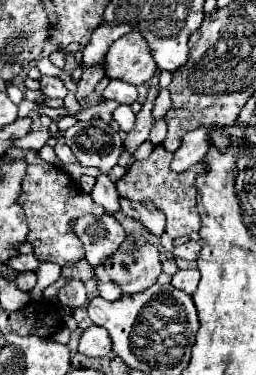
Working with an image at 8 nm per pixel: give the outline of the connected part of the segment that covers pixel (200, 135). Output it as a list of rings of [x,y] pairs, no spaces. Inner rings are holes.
[[[204,125],[204,127],[198,127],[194,131],[188,131],[182,139],[182,145],[174,153],[172,171],[180,173],[180,171],[186,171],[188,167],[200,163],[204,159],[204,155],[208,153],[208,141],[214,143],[216,147],[222,147],[222,151],[230,145],[228,135],[214,131],[212,125]]]

